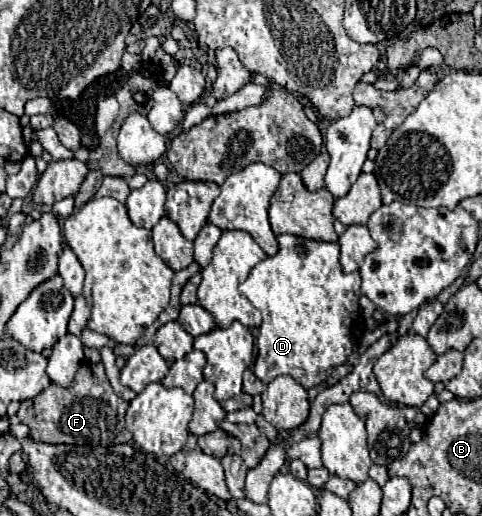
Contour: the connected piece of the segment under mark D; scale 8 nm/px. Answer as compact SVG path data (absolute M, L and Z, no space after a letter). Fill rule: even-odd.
M281 234L279 252L259 262L249 278L239 286L239 292L263 314L263 324L257 336L257 360L253 366L255 376L269 384L279 374L289 374L305 390L325 382L333 368L347 362L357 346L357 330L363 330L363 318L359 312L361 276L343 274L339 262L339 246L335 242L317 242L299 238L293 234Z

